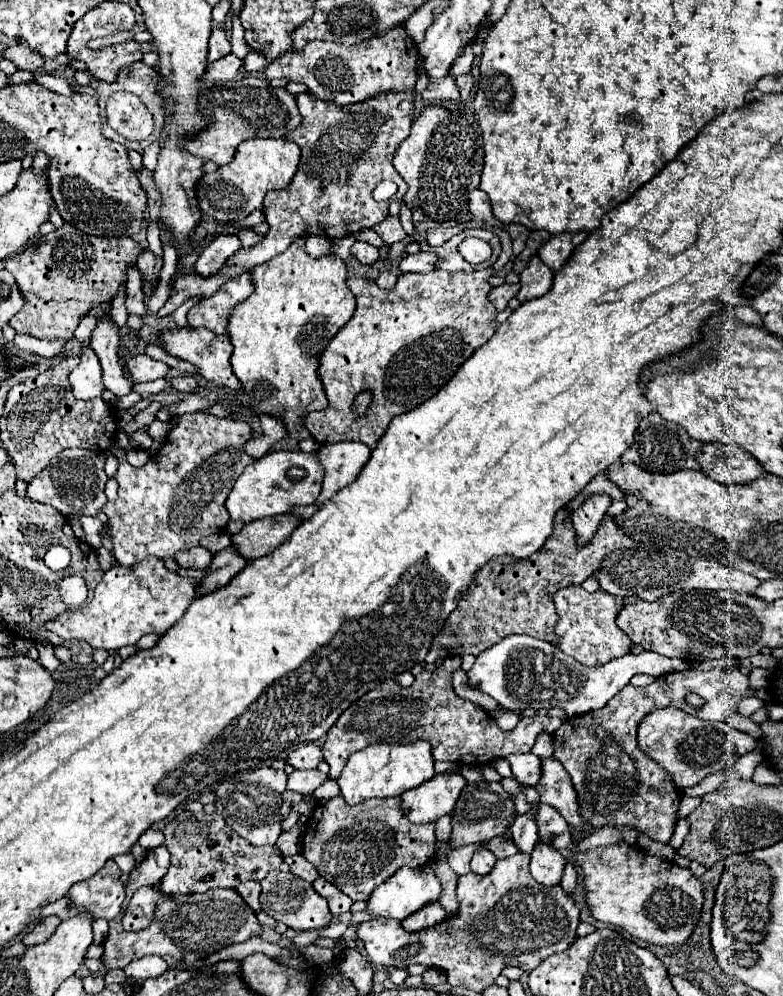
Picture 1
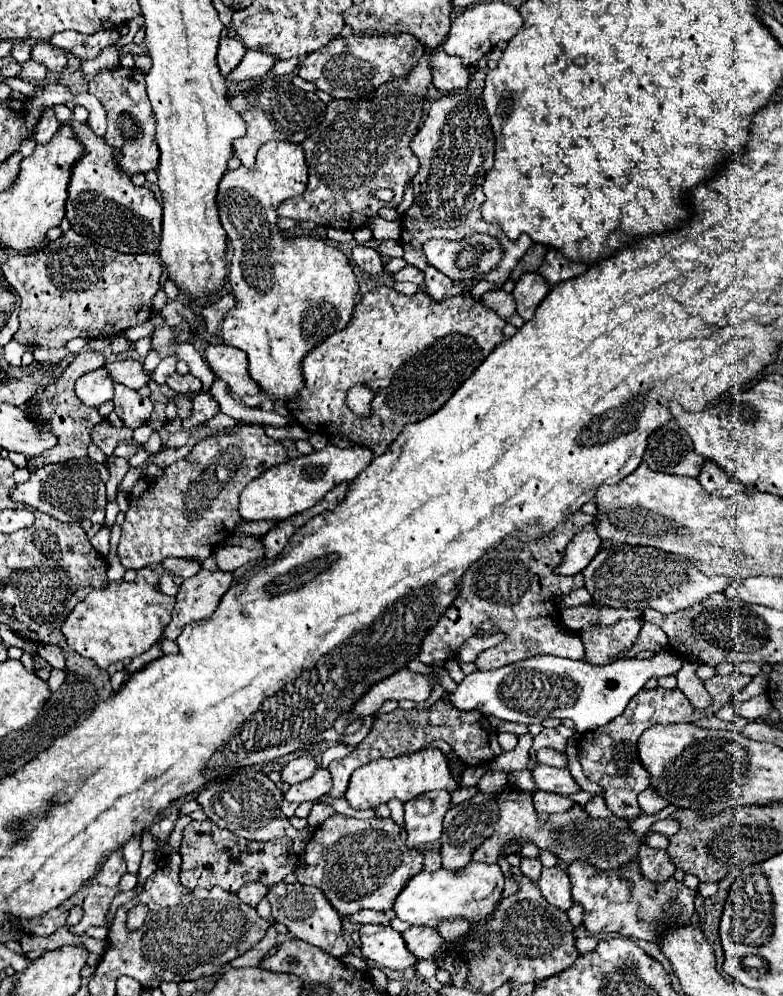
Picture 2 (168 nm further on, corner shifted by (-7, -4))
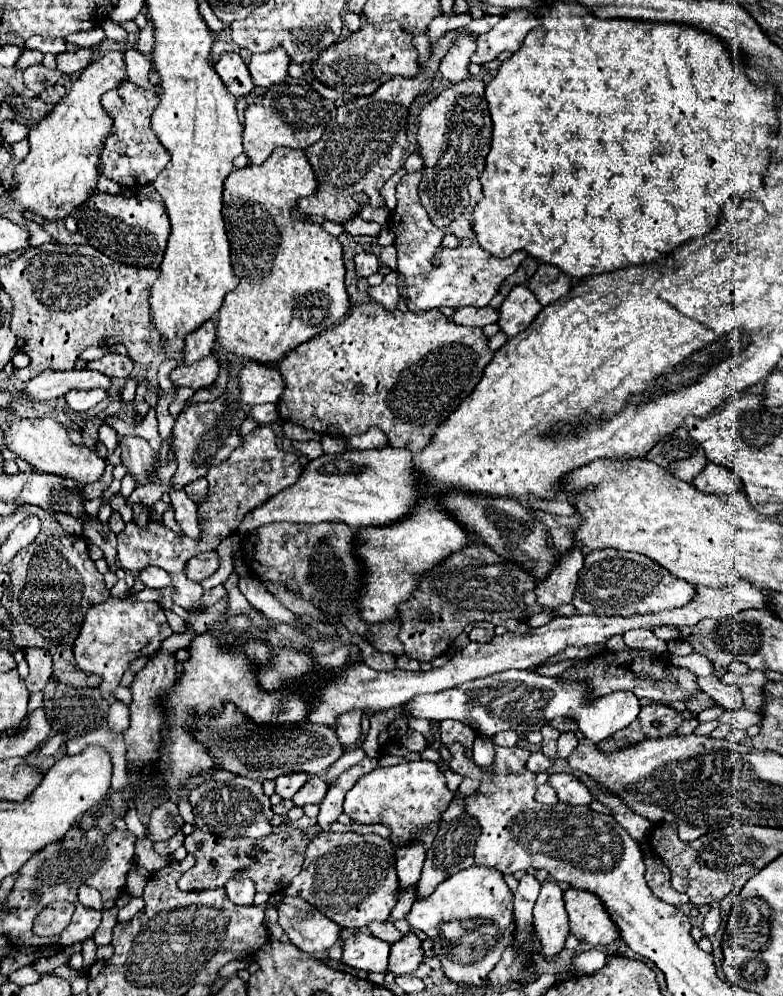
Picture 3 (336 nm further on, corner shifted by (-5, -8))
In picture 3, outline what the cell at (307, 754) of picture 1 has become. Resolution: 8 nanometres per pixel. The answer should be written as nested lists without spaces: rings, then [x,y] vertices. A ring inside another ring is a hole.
[[[300,772],[298,776],[278,776],[276,782],[276,794],[286,800],[286,798],[292,798],[304,784],[306,784],[308,776],[304,772]]]

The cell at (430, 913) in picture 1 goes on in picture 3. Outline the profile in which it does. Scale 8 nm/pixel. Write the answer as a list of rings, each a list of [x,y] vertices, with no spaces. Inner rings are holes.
[[[408,934],[402,940],[398,940],[398,944],[390,946],[388,972],[392,972],[394,976],[412,974],[420,966],[422,958],[424,958],[424,950],[420,946],[418,936],[416,934]]]

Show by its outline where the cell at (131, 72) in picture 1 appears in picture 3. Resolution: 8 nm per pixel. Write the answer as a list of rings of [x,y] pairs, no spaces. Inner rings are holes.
[[[128,80],[126,84],[118,86],[118,90],[104,96],[104,106],[114,116],[114,136],[112,140],[106,140],[100,154],[102,174],[122,188],[138,188],[154,182],[170,160],[168,150],[160,144],[158,136],[150,128],[150,116],[154,106],[158,106],[158,96]]]

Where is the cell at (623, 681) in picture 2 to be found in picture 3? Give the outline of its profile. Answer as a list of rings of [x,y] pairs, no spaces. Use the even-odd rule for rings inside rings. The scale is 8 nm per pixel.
[[[508,670],[488,678],[478,678],[474,682],[466,682],[458,688],[442,690],[436,694],[418,694],[408,704],[402,706],[398,718],[394,718],[388,726],[388,734],[392,740],[400,740],[408,730],[408,718],[426,718],[426,720],[458,720],[468,724],[480,734],[494,736],[502,730],[514,732],[532,732],[540,730],[544,724],[558,716],[574,718],[582,730],[582,734],[594,744],[614,736],[618,730],[626,728],[636,720],[640,712],[638,698],[632,692],[612,692],[610,696],[592,700],[590,688],[582,682],[562,684],[556,678],[546,678],[530,670]]]

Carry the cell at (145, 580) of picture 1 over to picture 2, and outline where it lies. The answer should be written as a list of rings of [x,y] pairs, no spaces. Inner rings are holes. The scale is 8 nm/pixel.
[[[142,568],[134,582],[110,582],[106,588],[92,590],[84,602],[80,602],[64,620],[62,634],[70,648],[80,656],[94,660],[100,668],[108,668],[112,662],[134,658],[154,646],[168,622],[172,620],[174,596],[166,596],[158,588],[158,574],[150,568]]]

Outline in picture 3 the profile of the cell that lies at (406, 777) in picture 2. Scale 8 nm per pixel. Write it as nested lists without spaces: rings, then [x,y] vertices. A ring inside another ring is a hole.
[[[418,760],[388,768],[376,768],[362,776],[346,794],[344,814],[358,824],[384,824],[390,828],[390,842],[396,848],[420,840],[420,830],[440,822],[454,794],[446,786],[444,774],[434,762]]]

